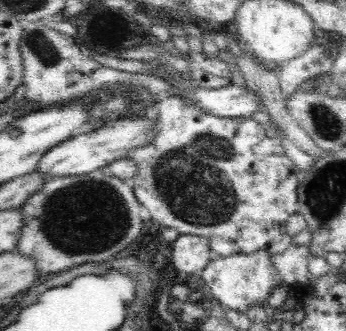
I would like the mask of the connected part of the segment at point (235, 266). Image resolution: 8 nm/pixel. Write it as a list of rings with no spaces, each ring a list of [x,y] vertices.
[[[255,251],[249,254],[233,254],[229,257],[214,256],[201,270],[204,290],[212,295],[224,309],[235,309],[246,313],[250,305],[259,302],[264,307],[267,304],[269,292],[285,285],[272,266],[270,254],[266,251]]]

